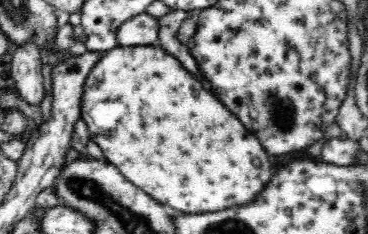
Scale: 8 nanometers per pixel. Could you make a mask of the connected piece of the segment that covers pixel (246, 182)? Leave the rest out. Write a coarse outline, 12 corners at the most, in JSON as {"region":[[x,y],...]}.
{"region":[[161,46],[83,87],[107,161],[163,205],[253,203],[259,139]]}

